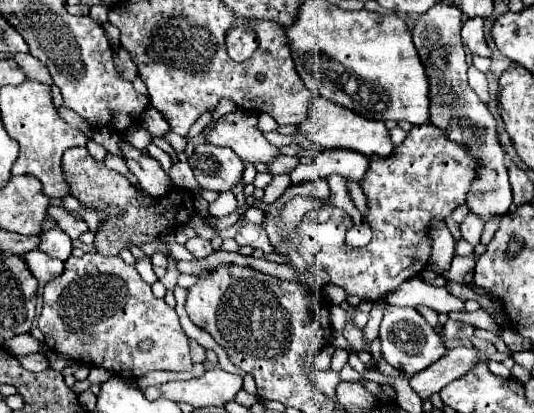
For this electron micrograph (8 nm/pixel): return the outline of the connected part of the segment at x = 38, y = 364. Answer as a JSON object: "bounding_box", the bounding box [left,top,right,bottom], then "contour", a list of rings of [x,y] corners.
{"bounding_box":[18,353,50,371],"contour":[[[42,353],[26,355],[26,357],[20,357],[18,361],[24,365],[24,369],[30,369],[30,371],[44,371],[44,369],[50,369],[50,363],[48,363],[46,355],[42,355]]]}

